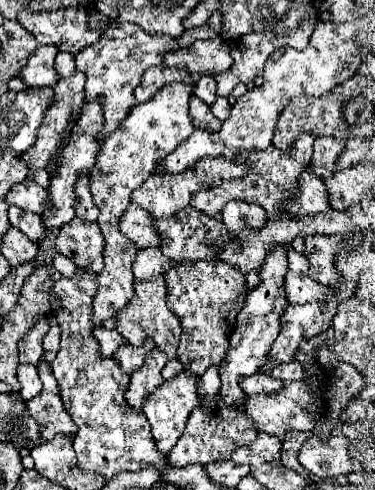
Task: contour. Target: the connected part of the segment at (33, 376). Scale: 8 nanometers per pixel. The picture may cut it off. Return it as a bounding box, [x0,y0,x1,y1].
[18,365,42,399]

